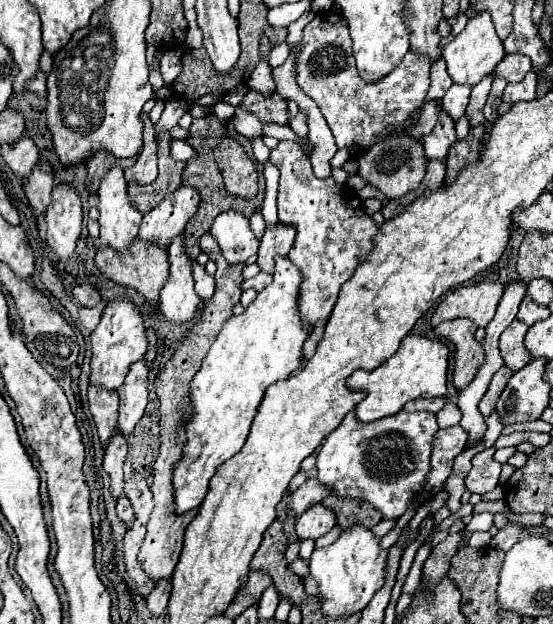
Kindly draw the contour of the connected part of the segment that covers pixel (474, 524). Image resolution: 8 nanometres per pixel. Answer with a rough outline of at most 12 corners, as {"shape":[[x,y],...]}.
{"shape":[[490,512],[473,514],[465,526],[467,544],[475,531],[488,531],[494,524]]}

